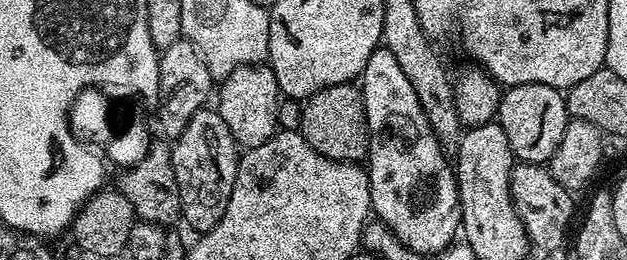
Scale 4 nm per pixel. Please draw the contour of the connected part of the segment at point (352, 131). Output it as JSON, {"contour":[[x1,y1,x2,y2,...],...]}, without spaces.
{"contour":[[353,83,336,85,304,98,299,132,306,143,315,147,319,155,327,155,327,159,364,162,369,152,369,132,365,97,361,94,360,88]]}

